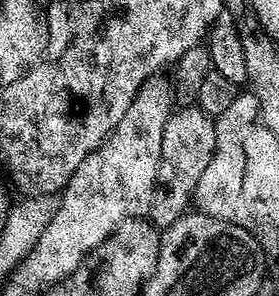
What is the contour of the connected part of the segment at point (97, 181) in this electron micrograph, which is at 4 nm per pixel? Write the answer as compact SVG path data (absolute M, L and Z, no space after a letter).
M156 75L139 88L133 103L129 103L129 111L121 115L121 123L117 123L115 130L84 159L77 171L73 171L69 183L61 191L59 205L57 201L52 217L59 221L59 225L67 225L67 245L71 245L67 253L71 253L71 261L75 261L75 257L86 258L90 249L91 252L98 250L99 244L124 221L143 219L150 214L151 204L157 198L162 136L165 135L166 121L173 112L173 85L168 78L167 81L163 75Z

